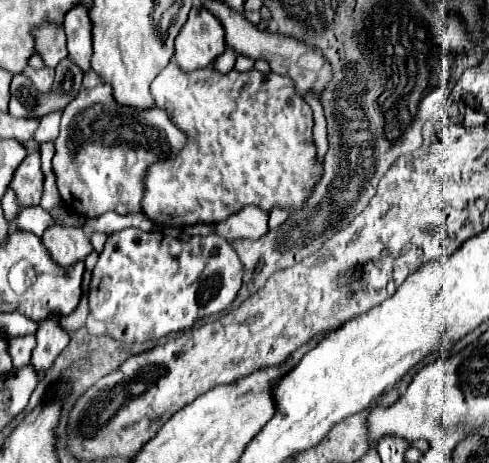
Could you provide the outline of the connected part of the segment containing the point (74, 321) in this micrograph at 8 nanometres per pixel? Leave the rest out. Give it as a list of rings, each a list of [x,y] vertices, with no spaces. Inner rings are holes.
[[[83,293],[77,311],[71,313],[71,315],[67,315],[67,317],[61,317],[61,319],[59,319],[59,325],[61,325],[67,333],[77,331],[77,329],[81,329],[81,327],[86,324],[88,314],[88,293]]]

